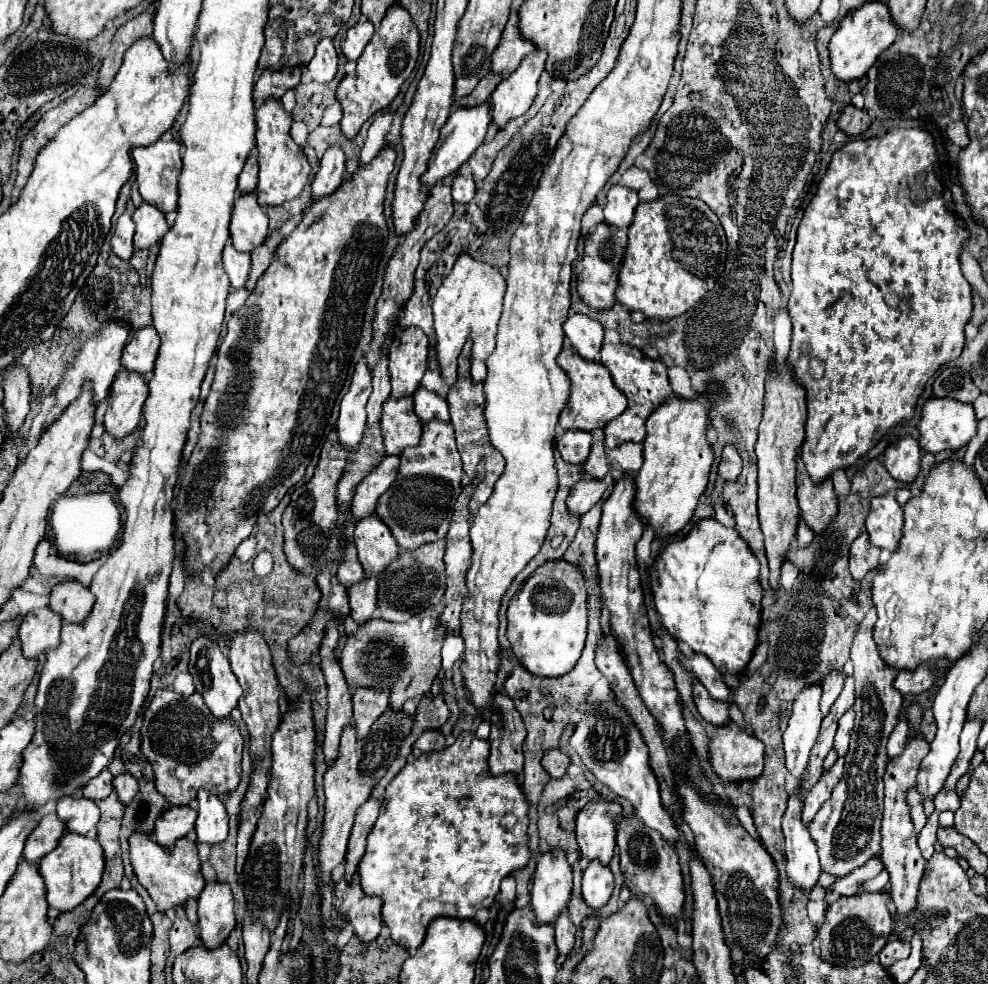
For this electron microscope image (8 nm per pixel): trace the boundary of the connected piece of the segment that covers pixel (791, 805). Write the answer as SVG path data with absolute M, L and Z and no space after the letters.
M799 788L793 790L793 794L789 796L787 802L787 810L783 816L783 834L785 834L785 858L787 858L787 878L793 886L811 892L811 888L817 884L821 868L819 868L819 856L817 856L817 846L813 844L811 836L809 836L809 828L807 824L801 822L801 810L803 810L803 800L797 792Z

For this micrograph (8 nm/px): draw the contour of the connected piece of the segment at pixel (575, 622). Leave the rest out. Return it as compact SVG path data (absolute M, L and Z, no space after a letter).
M565 560L539 566L507 608L507 638L519 662L535 676L567 674L579 660L587 634L587 590L581 570Z

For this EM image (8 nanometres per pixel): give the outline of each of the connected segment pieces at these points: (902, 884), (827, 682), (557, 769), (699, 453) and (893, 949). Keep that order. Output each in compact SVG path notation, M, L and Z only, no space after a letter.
M915 734L909 738L909 744L905 744L905 752L901 756L895 756L889 760L889 768L885 772L885 810L883 810L883 824L881 824L881 860L885 864L885 870L891 876L891 898L895 902L895 910L901 918L911 916L915 910L915 898L917 888L923 876L925 860L917 846L917 834L913 830L913 822L909 816L909 804L905 802L907 788L915 786L915 776L919 772L921 760L929 754L929 742L921 738L921 734Z
M831 672L829 676L825 676L823 684L823 696L821 696L821 712L827 716L829 708L833 706L833 702L837 700L837 696L841 694L845 682L845 672Z
M549 750L549 752L545 752L541 764L543 764L543 768L551 774L551 778L561 778L561 776L565 776L571 760L569 760L569 756L567 756L565 752L561 752L561 750Z
M667 398L647 420L647 436L643 440L643 466L635 476L637 514L657 534L677 534L693 516L699 496L707 488L713 450L707 444L707 404L693 400Z
M889 938L889 944L883 948L883 952L879 954L881 958L881 966L889 968L891 964L895 964L897 960L905 960L911 952L911 944L899 938Z

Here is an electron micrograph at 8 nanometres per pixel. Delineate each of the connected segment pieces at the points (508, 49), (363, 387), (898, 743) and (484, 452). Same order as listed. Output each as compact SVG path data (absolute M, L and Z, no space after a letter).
M513 10L507 20L501 44L493 52L493 72L509 76L521 64L525 54L529 54L533 48L535 48L533 42L521 38L519 14L517 14L517 10Z
M363 356L355 364L355 374L351 378L347 394L341 400L341 414L337 420L339 440L351 452L357 450L357 444L361 442L361 436L363 436L363 430L367 424L365 404L367 404L369 394L371 394L371 370Z
M899 720L897 728L893 728L893 732L889 734L889 740L887 740L887 752L889 752L889 756L895 756L895 754L899 754L903 750L903 744L905 744L909 732L911 732L909 724L905 720Z
M459 376L457 384L449 390L447 402L449 402L451 424L455 426L455 442L457 442L461 460L463 460L463 470L465 470L465 474L467 474L469 480L473 480L477 464L479 464L481 460L485 460L485 470L487 470L487 474L485 474L485 478L479 482L479 486L477 486L477 490L475 490L475 498L473 498L471 504L469 504L469 512L475 514L475 510L477 510L481 504L485 504L485 500L491 496L493 486L495 486L497 478L499 478L501 472L503 472L505 460L503 460L503 456L489 444L487 424L485 424L485 418L483 418L483 410L485 410L485 392L483 392L483 384L471 384L469 380L471 380L471 378Z

